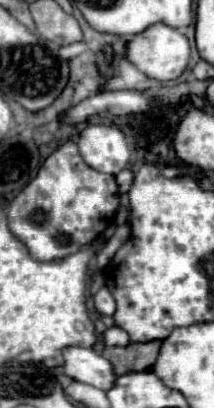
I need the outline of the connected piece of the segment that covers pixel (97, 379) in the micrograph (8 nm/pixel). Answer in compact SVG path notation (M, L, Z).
M67 347L63 349L63 357L65 357L63 365L65 375L69 375L71 379L89 383L103 391L111 389L111 385L115 383L115 373L111 363L93 349Z

